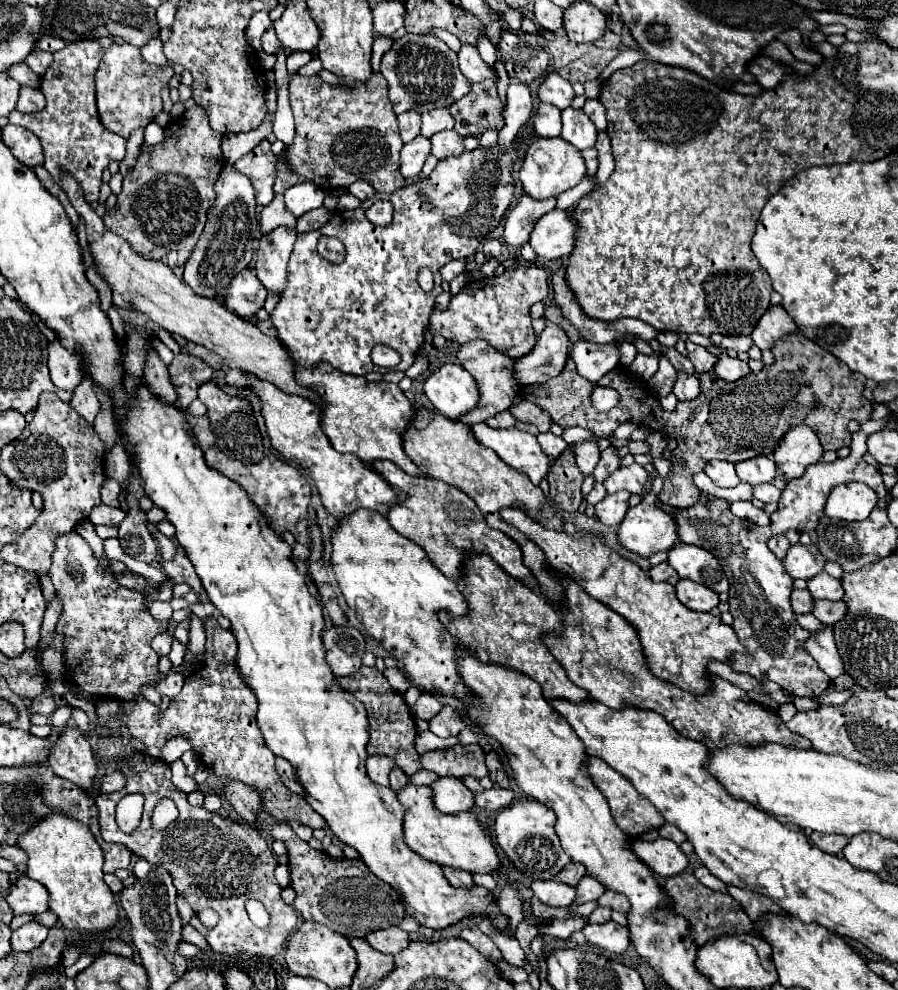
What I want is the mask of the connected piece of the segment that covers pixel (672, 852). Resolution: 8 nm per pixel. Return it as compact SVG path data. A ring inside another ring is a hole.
M656 838L654 842L636 840L634 852L640 856L640 860L646 862L646 866L660 876L674 876L686 870L688 858L680 850L680 846L668 838Z

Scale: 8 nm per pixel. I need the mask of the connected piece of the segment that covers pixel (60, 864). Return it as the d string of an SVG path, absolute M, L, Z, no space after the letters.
M60 812L24 832L18 846L28 854L28 878L38 880L50 892L50 910L58 916L62 928L82 934L100 934L114 928L120 920L118 904L104 882L104 854L88 826Z

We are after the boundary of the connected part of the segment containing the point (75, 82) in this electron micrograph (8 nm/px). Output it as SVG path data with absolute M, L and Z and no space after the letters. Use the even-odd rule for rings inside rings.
M112 36L76 40L70 42L64 50L54 52L54 62L48 72L42 76L42 94L46 96L46 108L40 112L24 114L14 110L10 114L10 124L24 126L34 132L44 148L44 168L52 174L54 180L60 180L62 172L74 176L74 180L84 190L84 196L90 204L98 202L102 172L110 162L122 162L126 140L108 132L100 122L96 98L94 98L94 74L104 50L114 42Z

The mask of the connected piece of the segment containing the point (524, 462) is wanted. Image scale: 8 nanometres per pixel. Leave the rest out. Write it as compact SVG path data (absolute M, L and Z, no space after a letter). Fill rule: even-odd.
M484 422L472 424L470 428L480 444L496 450L510 468L526 474L532 484L540 484L540 480L546 478L552 460L542 452L534 434L518 428L494 430Z

